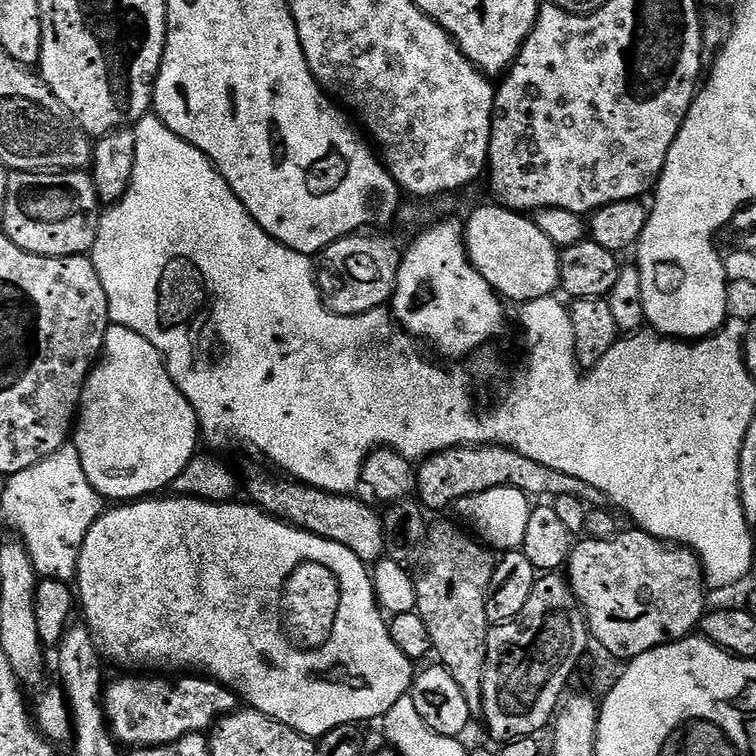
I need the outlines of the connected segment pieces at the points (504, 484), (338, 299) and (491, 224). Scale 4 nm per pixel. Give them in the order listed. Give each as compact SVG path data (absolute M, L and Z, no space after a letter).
M481 444L479 446L461 446L448 448L444 452L435 452L419 465L416 473L415 495L425 509L440 512L443 508L451 509L462 498L470 494L482 494L495 488L513 488L522 490L529 498L552 498L548 496L569 496L572 500L585 500L585 505L592 506L601 499L602 493L590 487L570 474L550 470L540 462L530 462L526 454L518 454L498 444Z
M368 234L343 236L318 256L316 284L328 309L338 316L361 316L375 308L384 308L396 291L402 256L399 251L395 252L395 242L380 236L371 240L364 235Z
M488 202L485 208L473 210L464 228L464 239L469 262L505 301L523 306L559 289L561 249L538 230L535 219Z

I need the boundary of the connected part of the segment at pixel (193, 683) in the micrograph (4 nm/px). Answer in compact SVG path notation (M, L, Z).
M124 674L121 680L104 690L104 711L108 727L121 745L138 748L161 748L184 736L204 734L216 721L238 708L238 697L230 688L199 674L165 678L160 674Z

